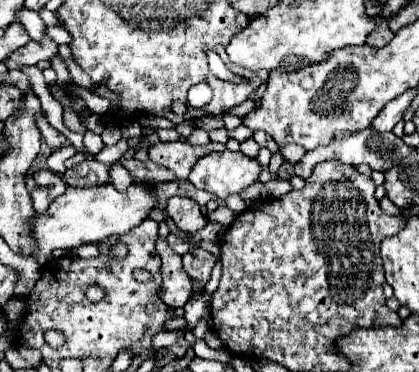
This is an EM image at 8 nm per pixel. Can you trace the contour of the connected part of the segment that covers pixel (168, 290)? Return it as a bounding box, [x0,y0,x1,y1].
[156,239,192,307]

